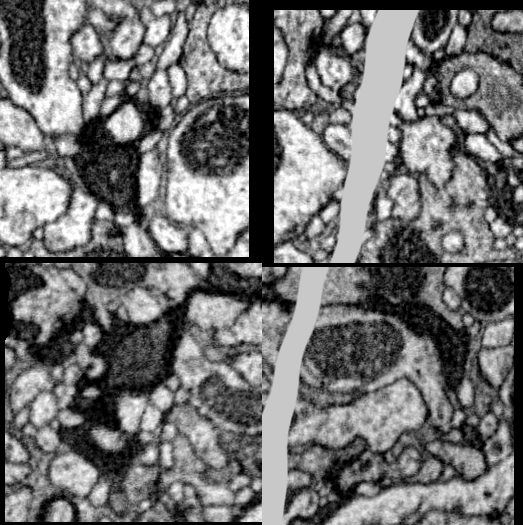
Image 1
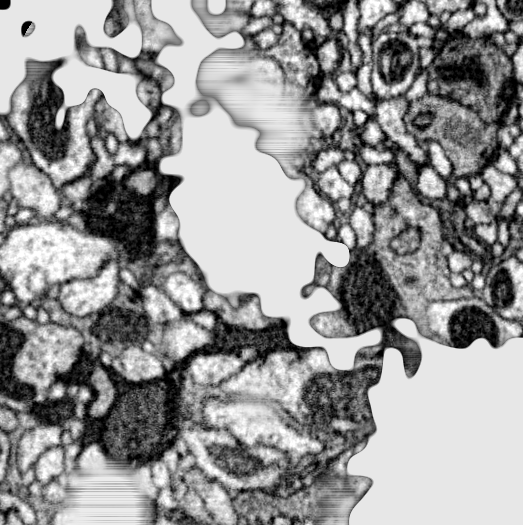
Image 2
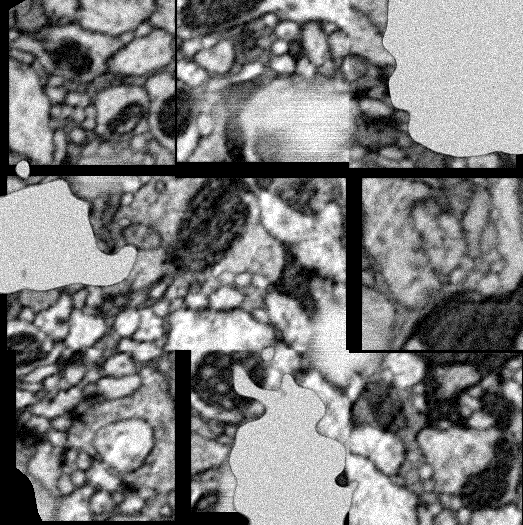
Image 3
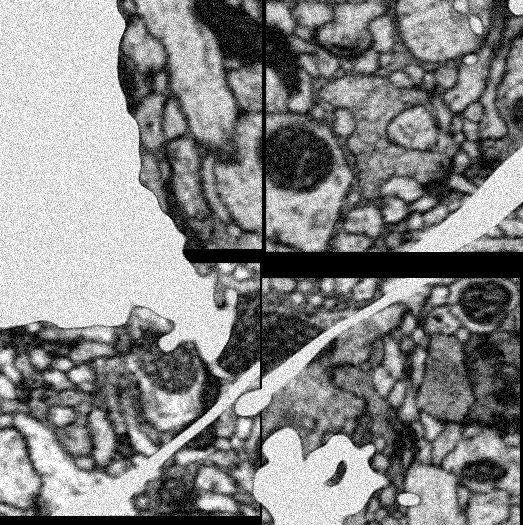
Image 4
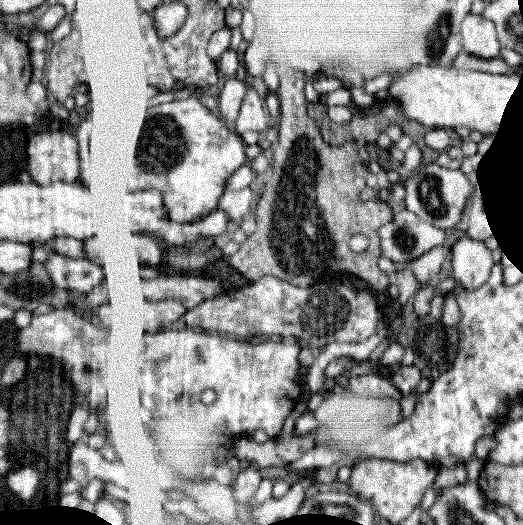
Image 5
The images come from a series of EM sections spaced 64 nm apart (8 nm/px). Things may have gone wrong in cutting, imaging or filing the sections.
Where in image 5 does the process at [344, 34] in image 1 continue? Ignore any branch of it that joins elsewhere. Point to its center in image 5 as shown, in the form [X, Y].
[248, 26]

